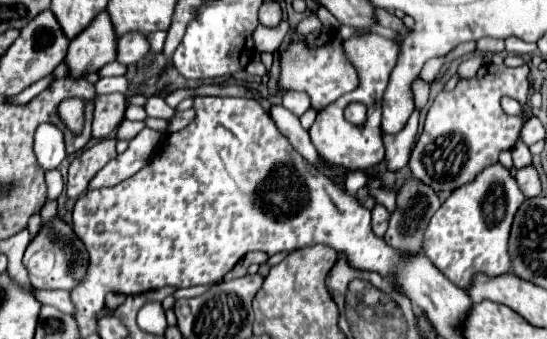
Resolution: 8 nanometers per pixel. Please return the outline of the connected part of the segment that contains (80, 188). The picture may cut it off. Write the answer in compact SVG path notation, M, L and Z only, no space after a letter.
M114 138L98 140L94 146L84 150L80 156L76 156L70 164L68 184L66 184L66 196L76 200L86 190L90 180L112 160L116 158L116 142Z

